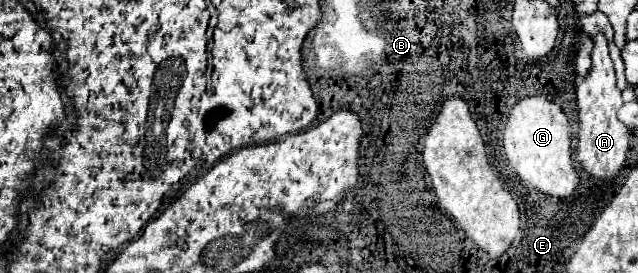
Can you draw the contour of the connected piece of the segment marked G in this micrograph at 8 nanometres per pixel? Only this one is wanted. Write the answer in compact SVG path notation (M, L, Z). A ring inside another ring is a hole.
M540 97L518 101L518 105L510 109L502 147L514 175L528 181L528 185L536 191L566 199L578 189L580 175L572 161L572 125L568 113L560 105ZM518 145L522 145L522 149L518 149Z

